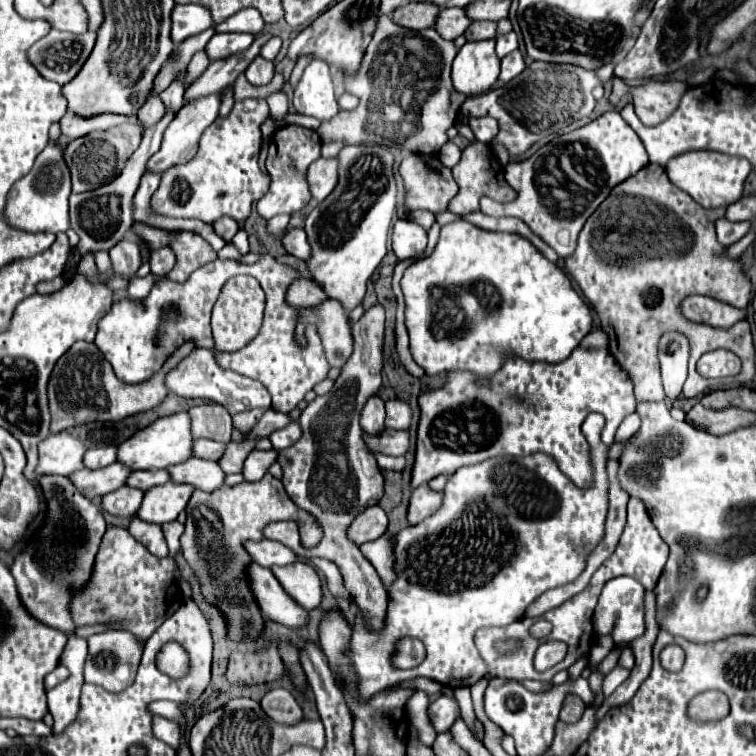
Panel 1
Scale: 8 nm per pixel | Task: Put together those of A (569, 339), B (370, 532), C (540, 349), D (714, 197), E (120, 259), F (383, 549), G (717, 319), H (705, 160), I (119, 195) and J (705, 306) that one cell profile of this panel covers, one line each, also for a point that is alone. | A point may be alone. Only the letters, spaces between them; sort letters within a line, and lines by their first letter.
A C
B
D H
E
F
G J
I

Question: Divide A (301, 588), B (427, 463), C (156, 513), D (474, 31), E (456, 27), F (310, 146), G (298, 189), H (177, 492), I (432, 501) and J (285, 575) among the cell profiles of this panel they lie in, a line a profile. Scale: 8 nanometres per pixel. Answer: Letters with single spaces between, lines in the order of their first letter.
A J
B
C H
D
E
F G
I

